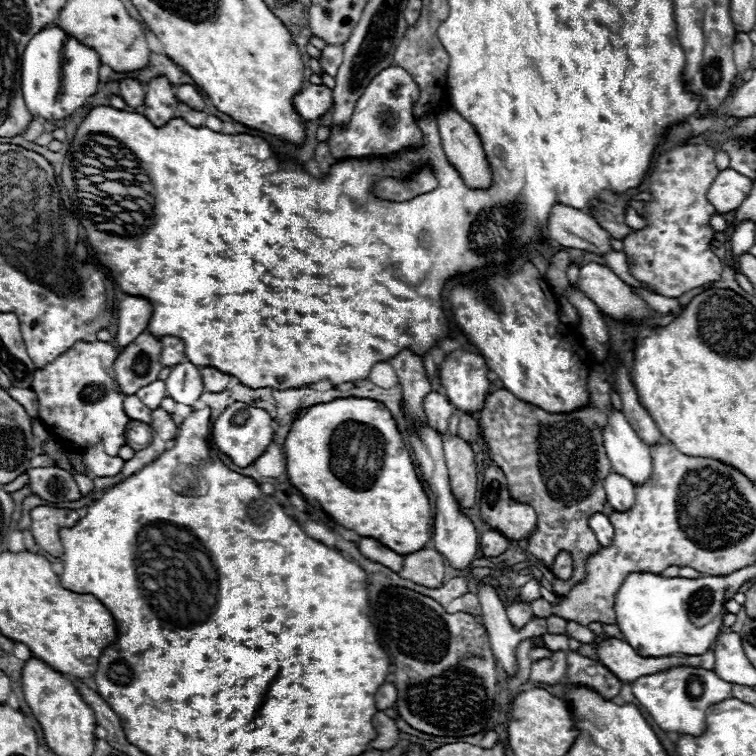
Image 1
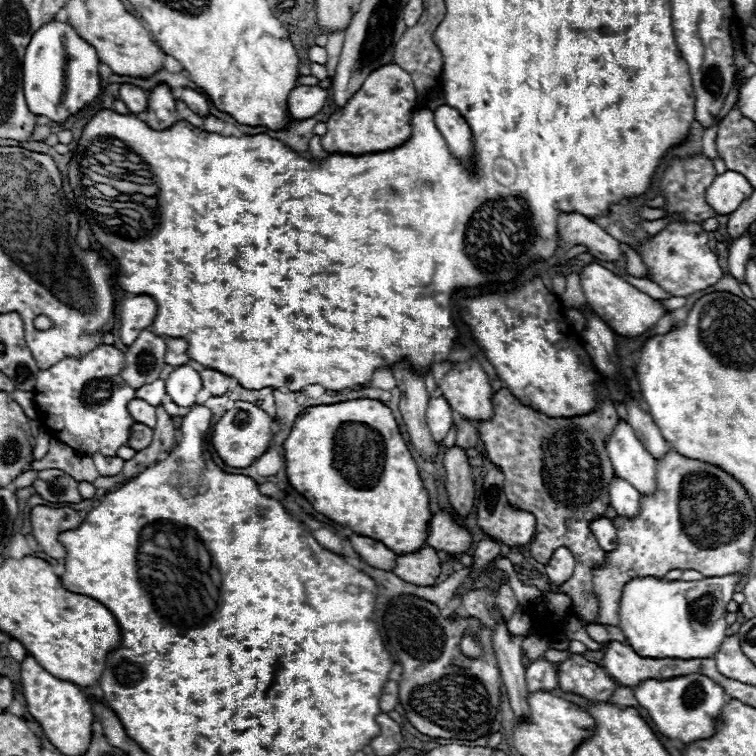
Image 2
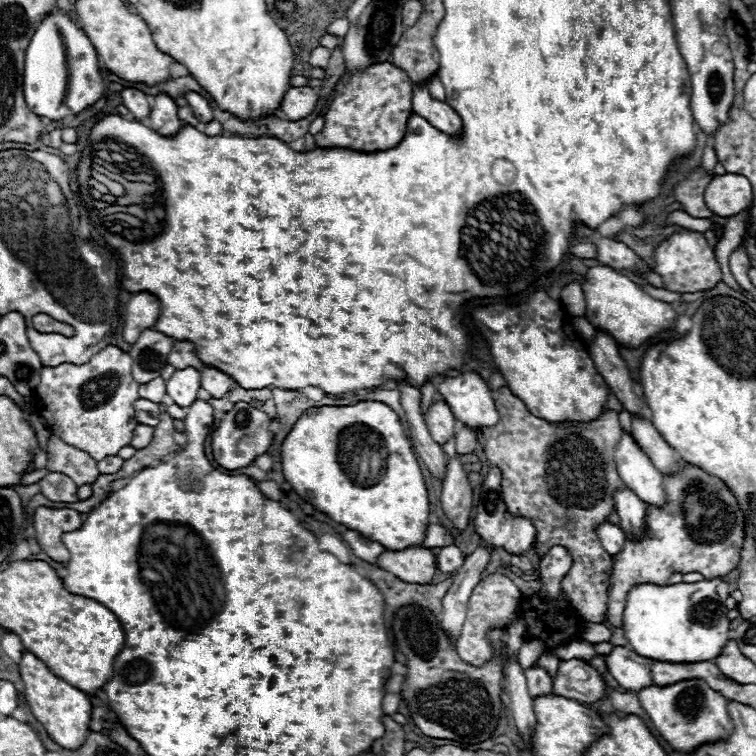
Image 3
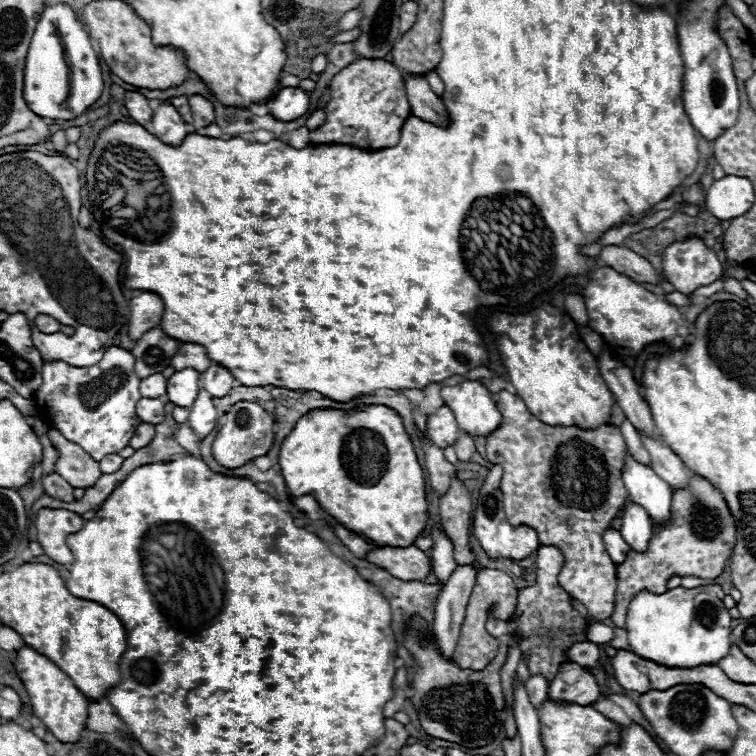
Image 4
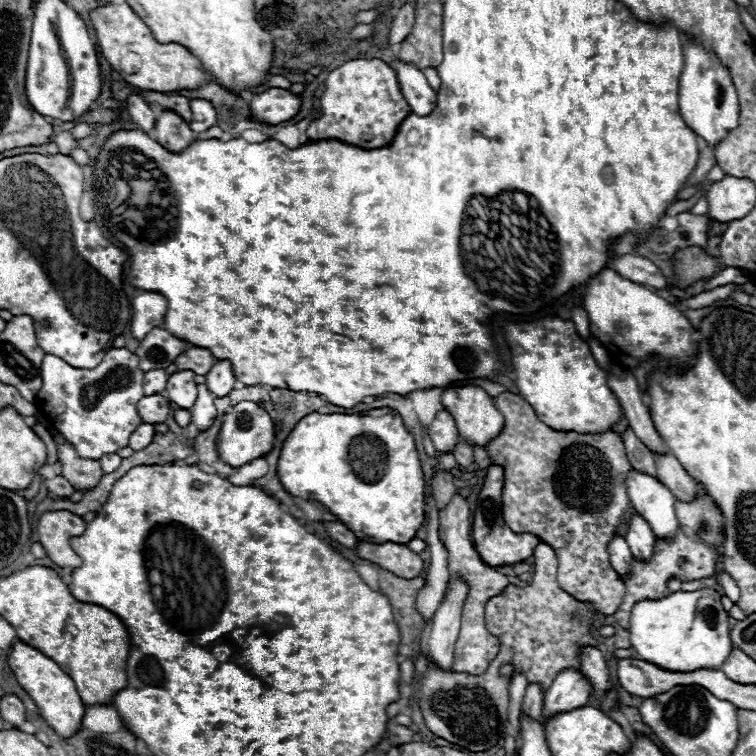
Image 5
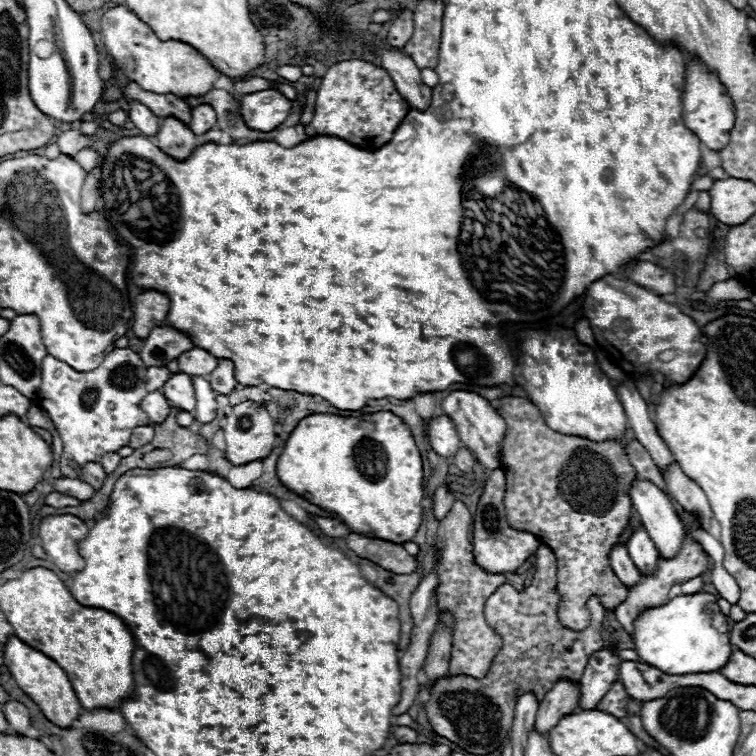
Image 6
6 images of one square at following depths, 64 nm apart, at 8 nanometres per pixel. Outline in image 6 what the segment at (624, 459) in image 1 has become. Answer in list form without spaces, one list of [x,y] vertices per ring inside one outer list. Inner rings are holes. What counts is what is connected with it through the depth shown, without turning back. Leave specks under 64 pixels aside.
[[[648,480],[632,484],[632,506],[640,514],[640,520],[654,542],[658,554],[664,560],[672,560],[682,550],[684,526],[676,516],[666,494]]]

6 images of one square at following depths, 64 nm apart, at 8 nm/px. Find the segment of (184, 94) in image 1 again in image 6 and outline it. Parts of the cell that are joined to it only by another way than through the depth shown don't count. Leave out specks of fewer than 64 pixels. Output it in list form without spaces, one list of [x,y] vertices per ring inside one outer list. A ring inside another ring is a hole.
[[[202,104],[198,108],[192,110],[192,122],[190,122],[190,130],[200,134],[206,134],[208,130],[212,130],[216,126],[216,112],[212,110],[212,106]]]

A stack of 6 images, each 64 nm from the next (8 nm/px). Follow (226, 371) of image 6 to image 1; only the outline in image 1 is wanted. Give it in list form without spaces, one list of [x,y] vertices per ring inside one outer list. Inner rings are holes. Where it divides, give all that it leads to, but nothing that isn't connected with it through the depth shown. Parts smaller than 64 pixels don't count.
[[[200,368],[200,376],[202,376],[202,382],[204,382],[204,388],[208,392],[224,392],[230,388],[232,384],[232,376],[216,370],[216,368]]]

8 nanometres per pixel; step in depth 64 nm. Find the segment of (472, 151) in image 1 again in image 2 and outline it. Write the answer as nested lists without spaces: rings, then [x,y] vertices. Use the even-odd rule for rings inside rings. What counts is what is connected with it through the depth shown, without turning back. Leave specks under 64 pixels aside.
[[[444,104],[434,108],[432,114],[434,114],[434,124],[446,138],[452,154],[460,160],[468,160],[468,156],[472,154],[472,134],[460,112]]]

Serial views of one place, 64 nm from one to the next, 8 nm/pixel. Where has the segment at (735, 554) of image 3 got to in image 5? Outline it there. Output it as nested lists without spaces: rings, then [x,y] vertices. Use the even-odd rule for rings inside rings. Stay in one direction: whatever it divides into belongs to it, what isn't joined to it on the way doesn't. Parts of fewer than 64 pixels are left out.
[[[700,486],[700,496],[694,502],[690,502],[690,504],[676,502],[676,516],[678,516],[678,524],[680,524],[680,528],[676,532],[676,540],[674,542],[656,540],[654,556],[650,562],[638,562],[636,558],[632,560],[632,576],[628,580],[624,580],[626,596],[620,604],[620,608],[614,612],[616,622],[626,630],[630,628],[632,606],[640,600],[660,600],[660,598],[668,596],[670,578],[698,580],[698,578],[714,576],[714,572],[716,572],[718,556],[716,556],[714,546],[720,544],[724,538],[724,518],[720,514],[720,510],[716,508],[714,500]]]

